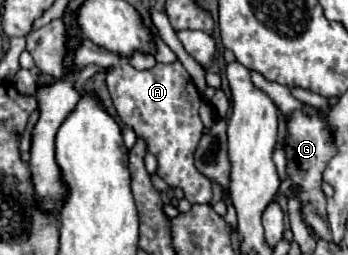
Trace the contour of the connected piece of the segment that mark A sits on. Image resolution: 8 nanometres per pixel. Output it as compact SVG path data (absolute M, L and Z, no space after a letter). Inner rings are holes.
M82 40L74 58L76 70L98 64L110 68L108 72L108 90L112 102L118 110L120 122L136 132L140 140L146 142L146 150L156 156L158 170L156 174L170 186L182 188L184 198L190 204L210 202L212 200L212 182L202 176L194 166L194 150L202 138L202 120L198 116L198 108L202 104L200 92L194 86L190 74L184 70L180 62L174 64L156 64L150 70L134 70L128 64L128 58L116 56L106 48L98 48L90 40Z

